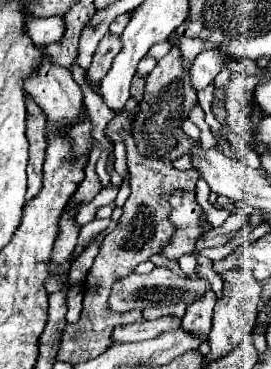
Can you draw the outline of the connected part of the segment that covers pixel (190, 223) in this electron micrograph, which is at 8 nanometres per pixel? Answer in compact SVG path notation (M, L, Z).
M174 190L170 194L170 224L174 226L172 240L160 250L168 260L176 260L194 250L196 240L212 228L210 222L202 222L202 206L196 200L196 190Z

